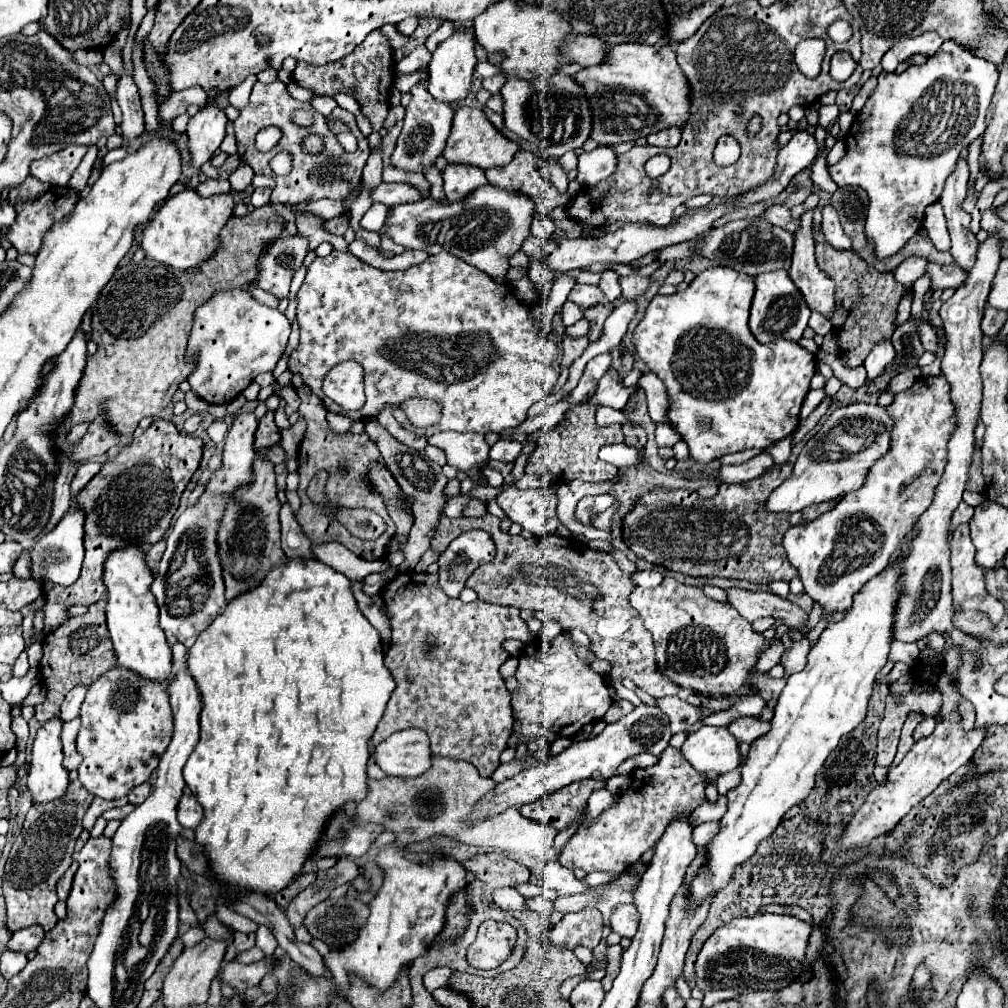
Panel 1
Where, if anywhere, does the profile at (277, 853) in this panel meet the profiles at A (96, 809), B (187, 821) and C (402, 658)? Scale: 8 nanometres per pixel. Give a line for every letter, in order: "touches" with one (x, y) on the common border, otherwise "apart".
A: apart
B: touches (203, 809)
C: touches (389, 696)

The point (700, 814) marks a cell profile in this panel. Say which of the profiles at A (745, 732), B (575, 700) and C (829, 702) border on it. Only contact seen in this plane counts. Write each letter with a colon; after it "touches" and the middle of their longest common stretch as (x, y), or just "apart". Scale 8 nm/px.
A: apart
B: apart
C: touches (726, 809)

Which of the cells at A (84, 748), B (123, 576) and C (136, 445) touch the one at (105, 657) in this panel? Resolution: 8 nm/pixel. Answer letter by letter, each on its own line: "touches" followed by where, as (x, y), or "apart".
A: touches (100, 675)
B: touches (108, 630)
C: touches (57, 626)

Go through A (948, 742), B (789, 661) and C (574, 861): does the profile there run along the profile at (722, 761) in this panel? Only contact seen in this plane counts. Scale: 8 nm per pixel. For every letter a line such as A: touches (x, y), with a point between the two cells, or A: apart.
A: apart
B: apart
C: touches (691, 764)

